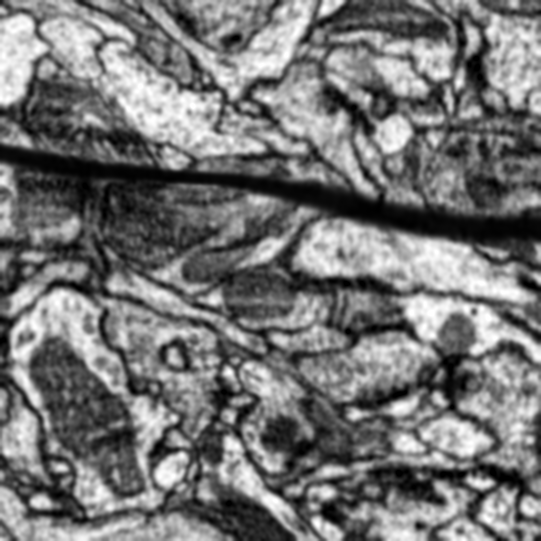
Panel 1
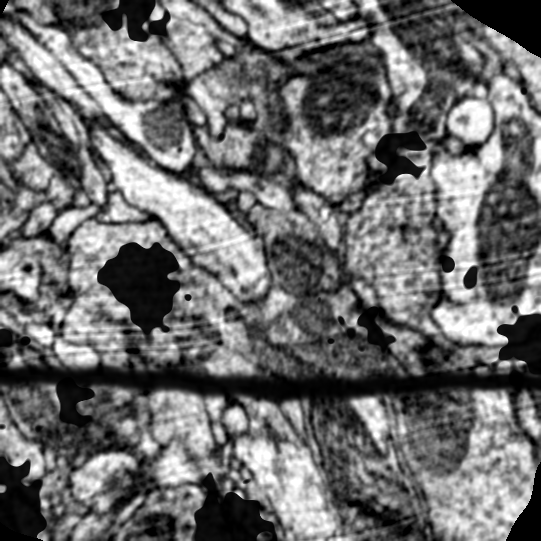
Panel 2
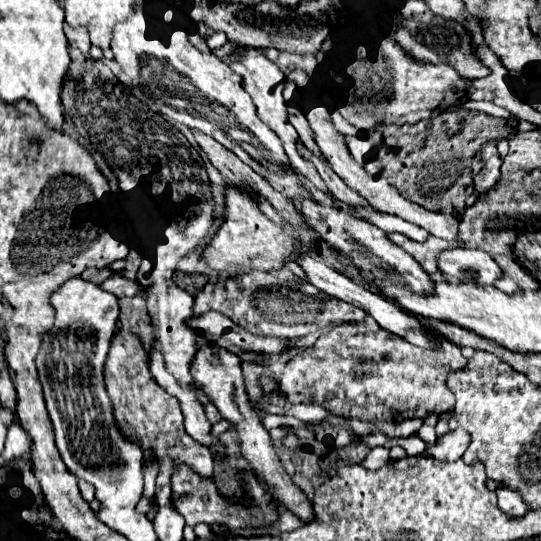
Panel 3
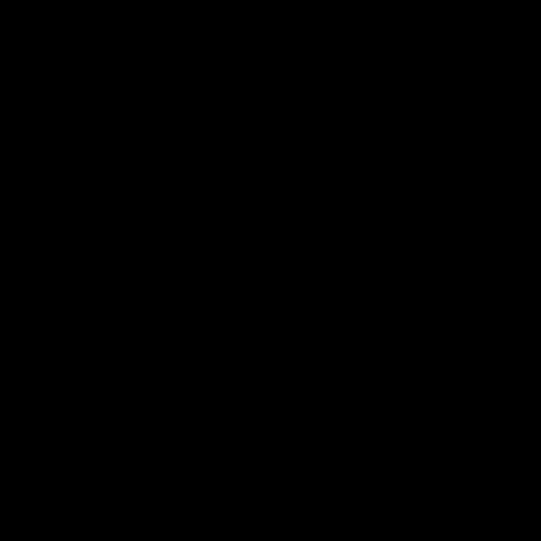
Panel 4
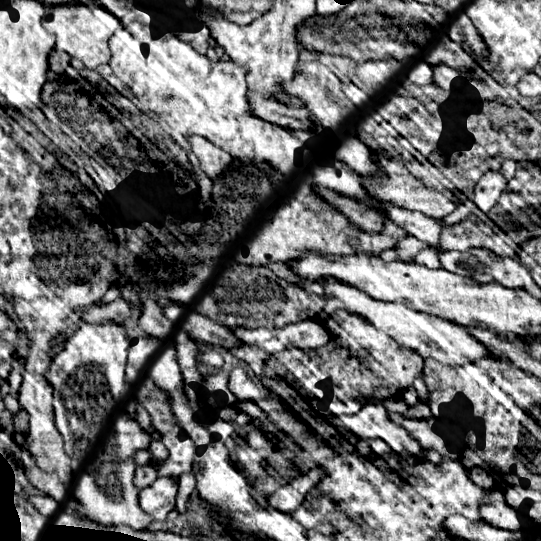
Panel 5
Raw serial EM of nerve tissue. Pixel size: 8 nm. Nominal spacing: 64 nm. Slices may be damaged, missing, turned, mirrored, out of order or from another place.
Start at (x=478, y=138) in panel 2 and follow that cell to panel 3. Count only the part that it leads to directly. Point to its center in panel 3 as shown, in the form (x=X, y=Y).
(x=169, y=526)

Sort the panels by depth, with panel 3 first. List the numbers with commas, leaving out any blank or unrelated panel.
3, 5, 1, 2

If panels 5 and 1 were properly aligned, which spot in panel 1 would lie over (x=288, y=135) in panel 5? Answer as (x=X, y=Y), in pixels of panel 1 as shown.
(x=265, y=144)

